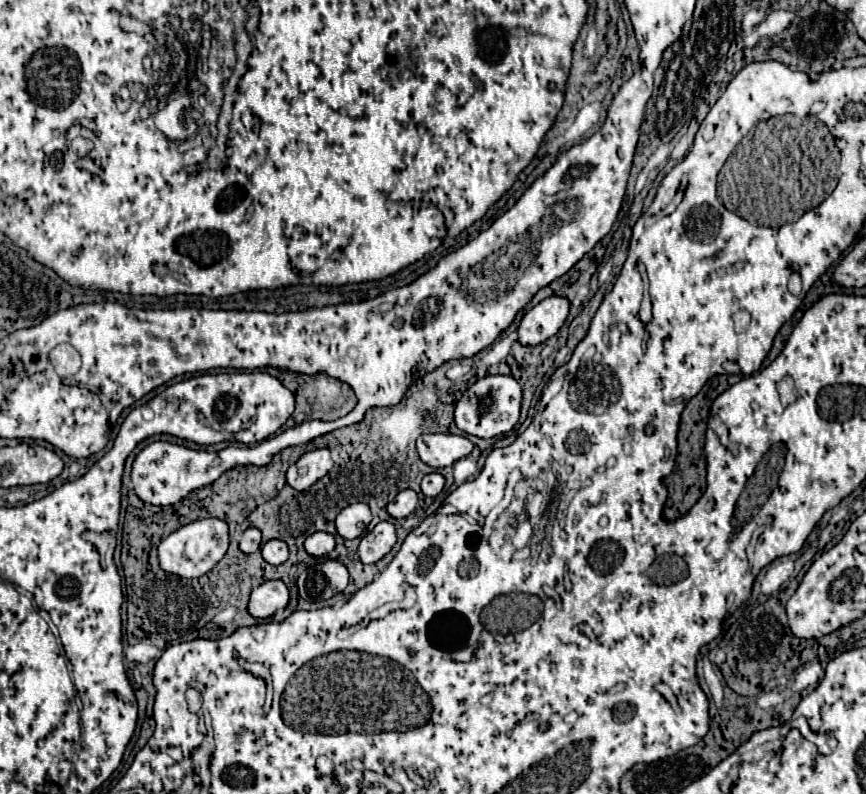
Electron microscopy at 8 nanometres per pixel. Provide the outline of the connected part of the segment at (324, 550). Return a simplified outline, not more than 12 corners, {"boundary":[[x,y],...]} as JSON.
{"boundary":[[330,533],[306,537],[304,547],[312,557],[326,557],[336,541]]}

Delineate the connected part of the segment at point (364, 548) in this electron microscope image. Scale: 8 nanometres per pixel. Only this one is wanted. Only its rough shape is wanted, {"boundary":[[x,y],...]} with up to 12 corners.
{"boundary":[[382,521],[362,537],[358,557],[378,563],[396,545],[396,529]]}

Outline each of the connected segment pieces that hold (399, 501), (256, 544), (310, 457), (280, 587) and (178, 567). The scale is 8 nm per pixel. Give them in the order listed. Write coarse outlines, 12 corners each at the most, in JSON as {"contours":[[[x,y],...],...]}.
{"contours":[[[412,489],[400,491],[388,513],[394,519],[412,515],[418,495]],[[246,529],[240,551],[250,555],[260,549],[260,531]],[[328,449],[302,455],[286,473],[296,491],[306,491],[332,469]],[[266,581],[250,595],[248,611],[270,619],[288,605],[288,587]],[[200,519],[158,547],[166,573],[206,575],[228,551],[228,525]]]}

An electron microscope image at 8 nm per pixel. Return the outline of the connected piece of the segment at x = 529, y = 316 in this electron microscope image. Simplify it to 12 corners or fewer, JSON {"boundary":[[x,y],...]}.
{"boundary":[[548,297],[518,325],[520,345],[554,337],[568,317],[568,299]]}

